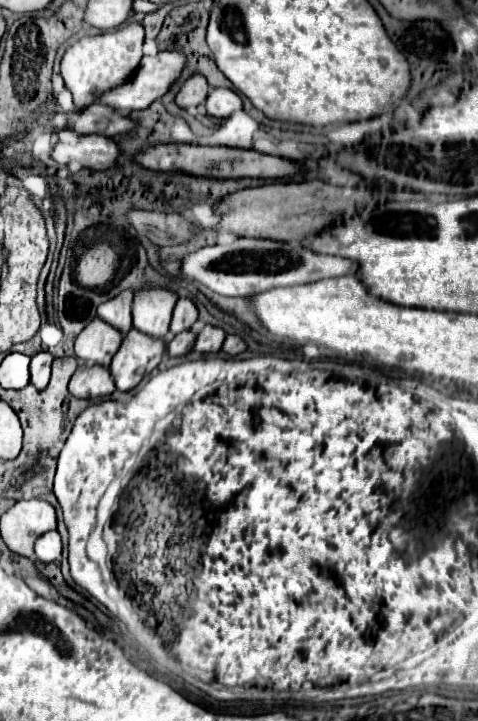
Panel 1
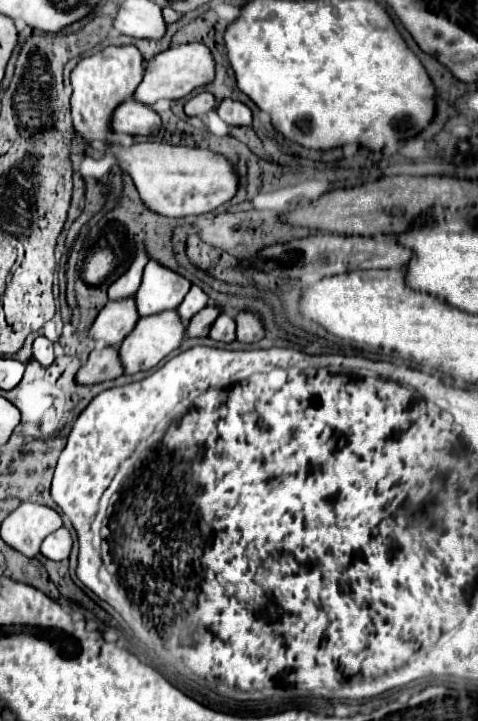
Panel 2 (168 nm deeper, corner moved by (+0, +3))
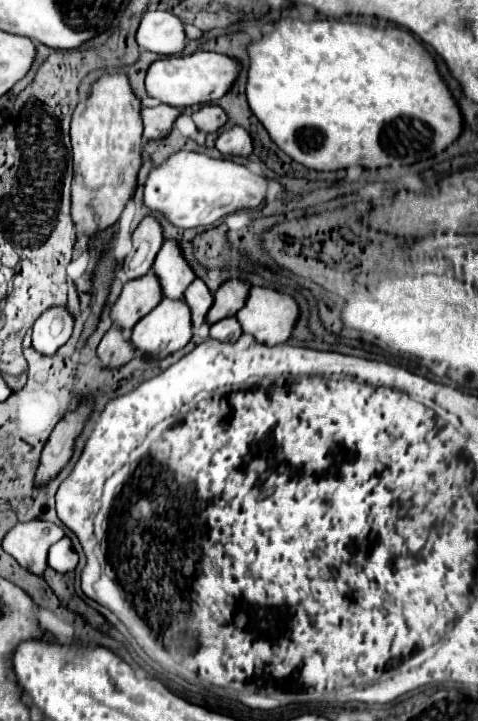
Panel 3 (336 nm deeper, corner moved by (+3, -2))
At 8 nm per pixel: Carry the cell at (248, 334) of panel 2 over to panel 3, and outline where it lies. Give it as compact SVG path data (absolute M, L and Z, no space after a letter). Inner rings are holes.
M255 286L245 302L245 306L237 312L237 320L243 328L243 332L247 334L253 334L257 342L261 344L267 344L267 346L275 346L275 344L281 344L281 342L287 342L293 334L293 328L299 320L299 314L301 314L301 308L297 304L297 300L289 294L281 294L273 288L259 288Z

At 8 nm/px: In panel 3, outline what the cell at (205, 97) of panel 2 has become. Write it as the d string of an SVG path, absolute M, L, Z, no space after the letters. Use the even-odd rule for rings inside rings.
M207 104L203 108L199 108L197 112L193 112L193 122L195 126L205 132L205 134L213 134L213 132L219 132L225 124L227 124L227 114L221 106L217 104Z

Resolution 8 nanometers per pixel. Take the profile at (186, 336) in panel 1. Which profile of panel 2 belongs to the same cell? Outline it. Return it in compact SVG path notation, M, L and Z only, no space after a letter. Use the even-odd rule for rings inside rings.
M204 307L198 315L194 315L186 327L186 337L206 337L210 331L210 325L214 323L216 315L220 315L218 307Z

